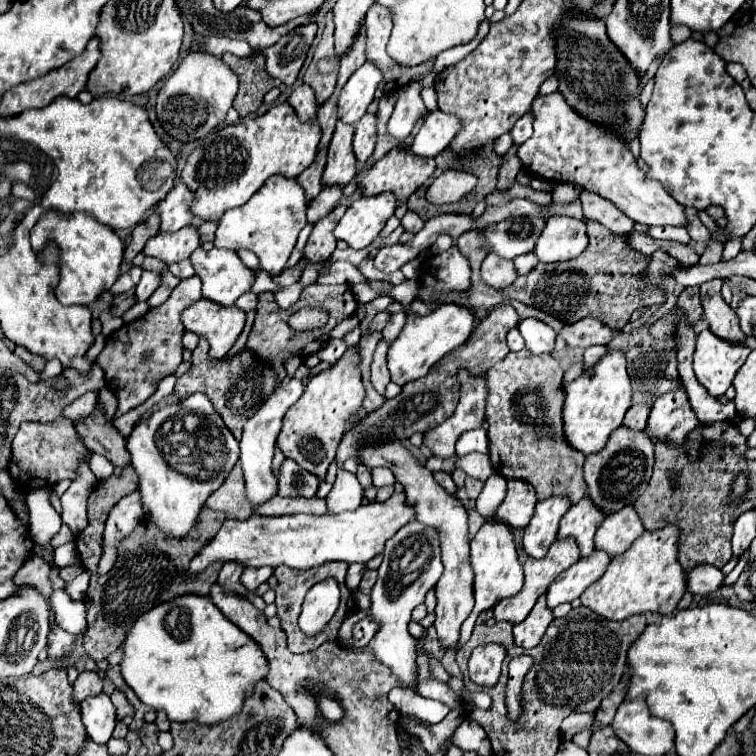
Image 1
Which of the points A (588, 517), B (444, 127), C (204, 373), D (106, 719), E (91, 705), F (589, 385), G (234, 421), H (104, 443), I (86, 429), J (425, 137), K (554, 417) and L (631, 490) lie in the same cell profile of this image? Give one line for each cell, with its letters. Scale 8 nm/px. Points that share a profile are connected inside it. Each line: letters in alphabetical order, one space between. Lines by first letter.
A
B J
C G
D E
F
H I
K
L

